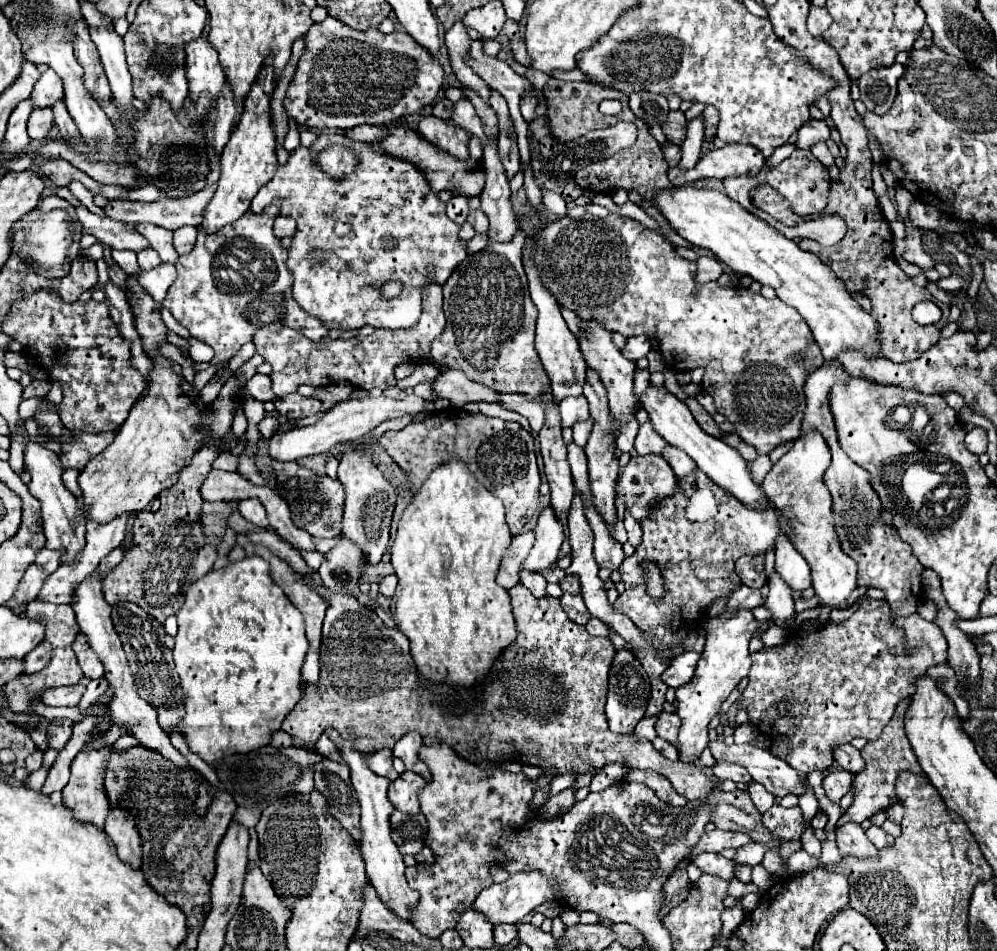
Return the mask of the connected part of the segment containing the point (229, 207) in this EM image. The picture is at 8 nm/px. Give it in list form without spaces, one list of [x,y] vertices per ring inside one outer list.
[[[267,60],[265,68],[261,70],[261,76],[257,78],[257,84],[253,84],[249,96],[245,98],[241,120],[233,128],[231,138],[223,148],[221,178],[217,180],[215,196],[205,206],[203,220],[197,226],[199,232],[203,234],[213,234],[215,230],[223,228],[225,224],[231,224],[241,214],[245,214],[257,190],[273,178],[273,172],[277,168],[277,156],[275,156],[275,134],[271,128],[271,106],[269,106],[271,92],[273,92],[273,66]]]

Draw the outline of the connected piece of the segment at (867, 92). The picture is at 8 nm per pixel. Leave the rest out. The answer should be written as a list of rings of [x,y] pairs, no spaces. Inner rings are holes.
[[[897,62],[889,68],[873,68],[873,72],[865,72],[857,84],[861,90],[861,102],[867,106],[867,110],[885,114],[897,96],[897,82],[903,74],[905,66]]]

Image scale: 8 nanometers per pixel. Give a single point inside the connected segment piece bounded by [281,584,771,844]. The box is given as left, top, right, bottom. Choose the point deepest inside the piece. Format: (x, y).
(556, 672)

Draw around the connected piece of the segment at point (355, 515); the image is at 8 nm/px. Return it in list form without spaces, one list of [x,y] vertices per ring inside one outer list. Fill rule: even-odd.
[[[345,450],[339,458],[339,482],[345,488],[345,512],[341,536],[357,544],[369,566],[377,566],[389,544],[389,524],[397,494],[383,474],[373,466],[369,450]]]

